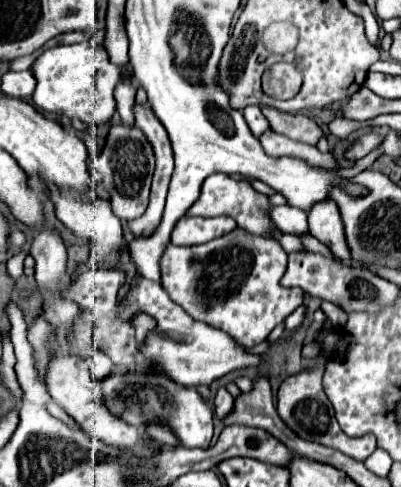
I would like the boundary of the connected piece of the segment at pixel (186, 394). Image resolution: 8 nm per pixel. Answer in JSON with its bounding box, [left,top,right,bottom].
[102,374,212,448]

